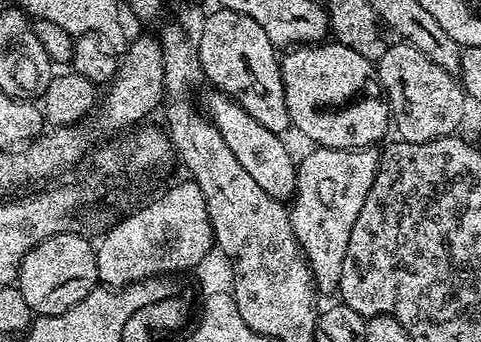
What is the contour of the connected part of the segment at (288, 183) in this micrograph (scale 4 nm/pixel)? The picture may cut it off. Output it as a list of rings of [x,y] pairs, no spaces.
[[[210,90],[207,94],[204,112],[216,130],[220,130],[220,138],[224,138],[228,150],[236,154],[236,162],[240,162],[240,166],[252,174],[252,179],[260,186],[260,190],[277,200],[289,201],[294,195],[298,170],[295,157],[290,157],[290,152],[282,141],[283,137],[268,130],[268,126],[260,126],[260,122],[256,122],[246,110],[217,90]]]

